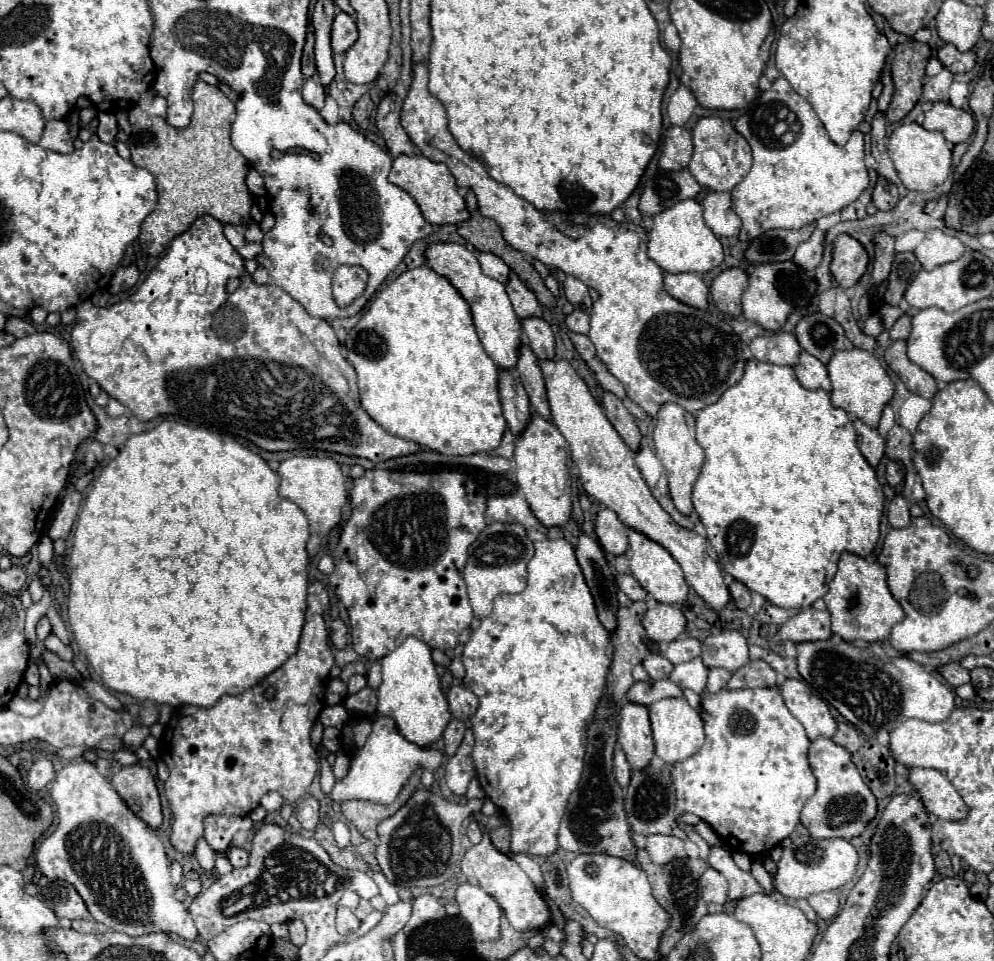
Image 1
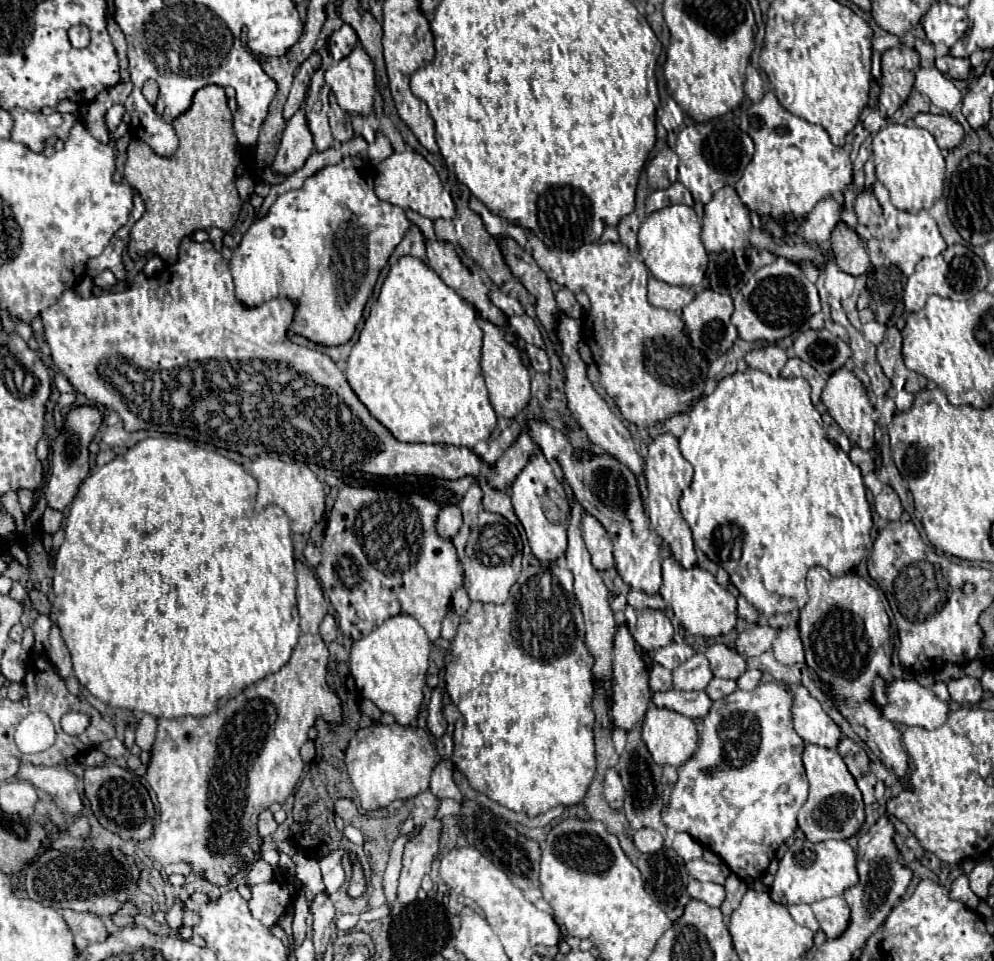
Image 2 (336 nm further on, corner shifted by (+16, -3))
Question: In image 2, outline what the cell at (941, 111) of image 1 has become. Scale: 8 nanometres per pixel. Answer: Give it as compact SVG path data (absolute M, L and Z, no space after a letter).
M918 113L914 117L914 123L926 131L930 131L938 143L940 149L954 149L960 145L964 138L964 129L958 121L954 121L948 115L930 115L930 113Z

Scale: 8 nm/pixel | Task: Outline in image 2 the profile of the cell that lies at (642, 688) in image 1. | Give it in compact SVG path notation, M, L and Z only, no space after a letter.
M678 689L658 691L652 695L652 701L656 707L666 707L672 711L678 711L690 719L704 719L708 715L708 709L712 707L712 701L704 691L688 693Z

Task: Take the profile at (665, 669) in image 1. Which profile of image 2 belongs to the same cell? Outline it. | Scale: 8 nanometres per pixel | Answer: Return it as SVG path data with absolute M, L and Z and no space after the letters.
M654 663L650 669L650 689L652 691L668 691L672 687L672 671Z

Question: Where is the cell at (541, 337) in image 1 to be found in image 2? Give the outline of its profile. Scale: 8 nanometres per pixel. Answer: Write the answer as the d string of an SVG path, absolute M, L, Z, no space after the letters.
M526 345L526 355L528 355L528 361L530 365L540 371L540 373L546 373L550 369L550 363L548 363L548 355L536 347L536 345Z

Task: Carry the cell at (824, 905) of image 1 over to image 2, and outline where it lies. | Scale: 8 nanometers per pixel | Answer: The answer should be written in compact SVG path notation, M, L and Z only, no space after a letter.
M828 897L828 899L814 901L812 911L826 937L838 937L848 927L850 909L842 897Z

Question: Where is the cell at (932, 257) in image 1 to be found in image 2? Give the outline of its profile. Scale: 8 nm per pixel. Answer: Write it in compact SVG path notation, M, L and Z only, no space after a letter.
M874 181L872 185L872 191L884 211L884 231L882 231L882 241L880 241L880 249L882 253L890 259L890 263L894 263L896 267L902 269L904 275L912 275L914 273L914 267L920 259L924 257L936 257L940 255L944 249L946 249L946 241L942 239L940 231L938 231L938 225L936 221L930 217L928 211L918 211L918 213L910 213L910 211L894 211L892 209L892 203L890 203L890 195L888 195L888 189L880 183L880 181Z

